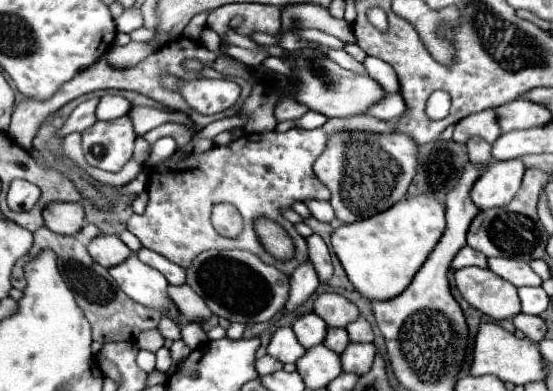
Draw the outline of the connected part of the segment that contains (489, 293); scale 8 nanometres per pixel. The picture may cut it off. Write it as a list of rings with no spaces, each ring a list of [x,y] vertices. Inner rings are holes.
[[[463,267],[455,271],[455,283],[469,305],[491,319],[513,319],[521,311],[517,287],[491,269]]]

